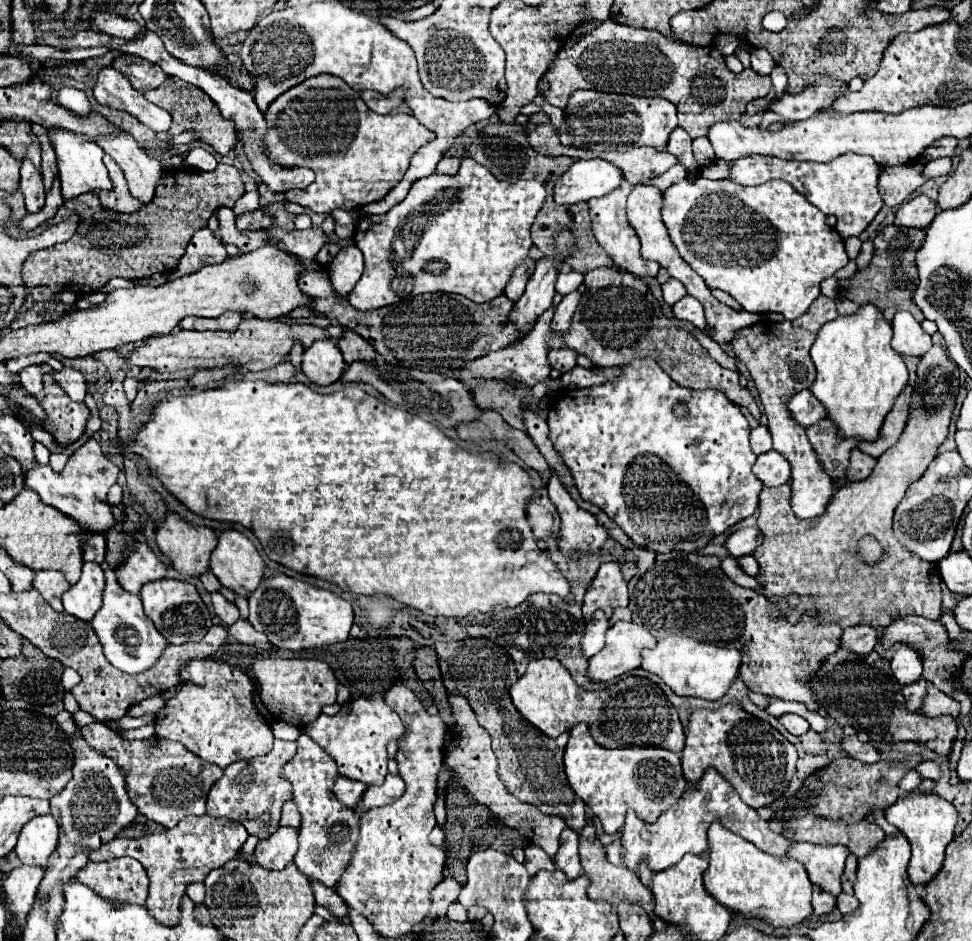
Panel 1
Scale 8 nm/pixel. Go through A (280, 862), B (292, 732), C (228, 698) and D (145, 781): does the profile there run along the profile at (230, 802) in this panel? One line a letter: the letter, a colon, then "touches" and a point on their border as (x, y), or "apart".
A: touches (271, 834)
B: touches (285, 740)
C: touches (252, 757)
D: touches (209, 790)

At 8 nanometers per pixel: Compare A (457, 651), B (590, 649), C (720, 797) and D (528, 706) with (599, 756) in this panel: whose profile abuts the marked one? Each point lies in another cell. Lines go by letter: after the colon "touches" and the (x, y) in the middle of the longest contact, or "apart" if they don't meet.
A: touches (566, 776)
B: apart
C: touches (658, 817)
D: touches (620, 747)

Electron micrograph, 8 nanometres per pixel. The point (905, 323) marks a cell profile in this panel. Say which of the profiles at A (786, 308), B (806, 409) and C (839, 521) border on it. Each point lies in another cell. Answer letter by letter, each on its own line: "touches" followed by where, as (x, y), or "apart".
A: apart
B: apart
C: touches (927, 350)

